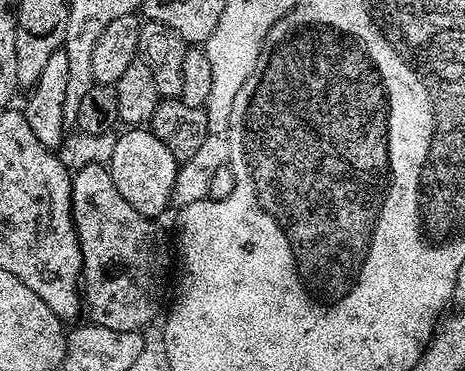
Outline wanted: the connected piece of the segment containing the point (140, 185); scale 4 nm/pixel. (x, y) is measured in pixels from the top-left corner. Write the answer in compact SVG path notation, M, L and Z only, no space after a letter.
M125 129L113 143L113 152L107 158L107 166L115 181L115 189L127 197L127 201L139 213L150 217L161 217L165 206L170 206L173 186L177 180L179 160L148 129Z

